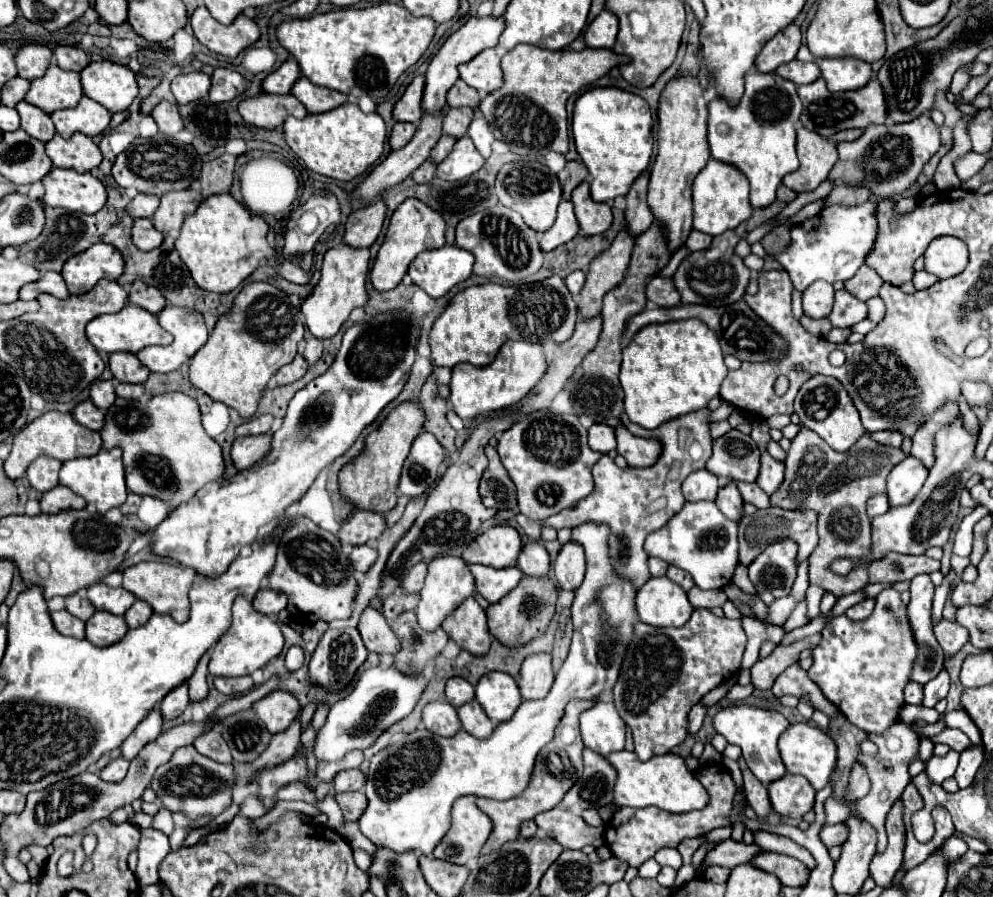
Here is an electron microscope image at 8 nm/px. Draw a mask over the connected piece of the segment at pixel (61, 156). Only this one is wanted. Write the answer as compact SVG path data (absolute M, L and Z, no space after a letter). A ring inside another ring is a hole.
M55 133L55 137L45 143L45 151L53 161L53 167L75 169L79 173L91 171L101 163L99 147L83 133L75 133L69 139L63 139L59 133Z

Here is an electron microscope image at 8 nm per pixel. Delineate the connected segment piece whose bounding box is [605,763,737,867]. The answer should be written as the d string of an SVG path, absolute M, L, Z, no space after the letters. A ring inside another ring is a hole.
M721 763L705 765L697 769L697 779L703 783L703 787L709 791L711 801L705 809L689 811L689 813L667 813L657 807L645 807L645 809L633 809L633 807L619 807L609 823L605 825L605 839L607 845L619 861L625 861L631 867L639 867L643 861L651 859L655 851L661 847L677 847L683 839L701 837L709 833L715 827L729 827L731 825L731 809L733 809L733 797L737 793L735 781L725 769L719 769Z

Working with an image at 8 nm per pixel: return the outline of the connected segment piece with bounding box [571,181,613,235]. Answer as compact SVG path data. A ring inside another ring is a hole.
M587 181L577 185L577 189L573 189L571 201L575 205L575 217L579 221L581 233L599 235L609 229L609 225L613 221L611 207L607 203L597 203L591 199Z

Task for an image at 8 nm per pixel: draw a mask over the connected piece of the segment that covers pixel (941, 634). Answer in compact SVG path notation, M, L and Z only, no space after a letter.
M941 619L933 627L933 631L935 631L935 637L943 645L947 655L955 655L961 649L961 645L965 645L969 641L969 631L965 631L959 623L951 623L945 619Z

